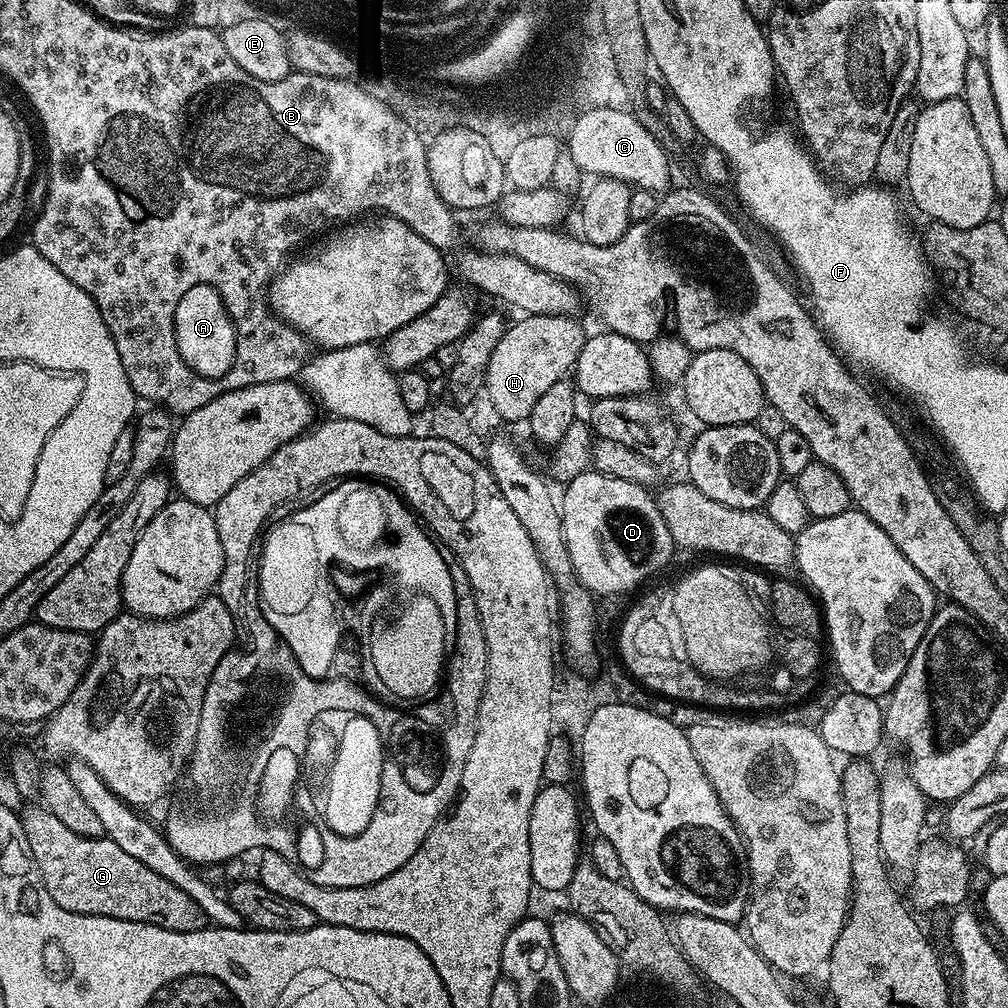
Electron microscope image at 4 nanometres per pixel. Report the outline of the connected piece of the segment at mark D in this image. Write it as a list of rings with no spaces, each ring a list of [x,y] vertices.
[[[589,470],[563,485],[564,500],[560,504],[560,517],[566,550],[570,550],[572,570],[577,580],[589,592],[600,596],[620,596],[632,592],[639,584],[656,576],[672,560],[677,544],[672,540],[670,529],[662,518],[662,510],[656,504],[656,496],[641,484],[626,482],[626,478],[610,478],[606,474]]]

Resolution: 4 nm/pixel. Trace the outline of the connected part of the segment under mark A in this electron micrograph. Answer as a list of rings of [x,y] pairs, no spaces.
[[[199,284],[182,294],[175,307],[175,341],[183,361],[202,377],[220,379],[233,368],[236,361],[235,321],[216,288]]]

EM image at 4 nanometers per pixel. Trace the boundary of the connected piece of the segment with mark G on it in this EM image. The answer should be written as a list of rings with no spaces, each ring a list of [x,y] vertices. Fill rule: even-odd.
[[[28,806],[25,812],[19,813],[24,842],[50,898],[54,898],[62,910],[142,922],[162,926],[162,930],[193,932],[205,927],[202,906],[198,906],[198,902],[194,902],[186,890],[178,890],[174,882],[166,882],[162,874],[154,874],[150,866],[142,866],[138,858],[126,854],[126,850],[122,850],[122,846],[113,840],[80,837],[47,808],[32,807],[36,806]]]

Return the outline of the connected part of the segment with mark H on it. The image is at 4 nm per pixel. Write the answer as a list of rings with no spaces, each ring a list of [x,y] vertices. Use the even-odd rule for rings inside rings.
[[[531,314],[520,319],[505,329],[490,356],[484,394],[502,419],[521,423],[527,421],[542,394],[550,390],[554,382],[569,375],[588,334],[571,315]]]

